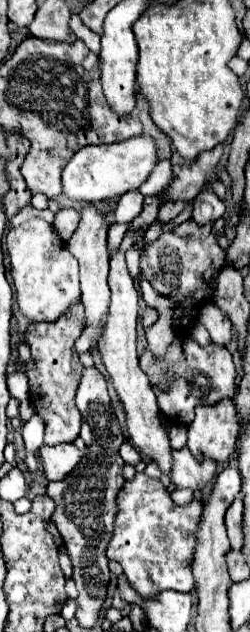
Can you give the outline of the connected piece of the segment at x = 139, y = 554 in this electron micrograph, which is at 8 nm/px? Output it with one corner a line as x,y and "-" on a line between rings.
136,473
132,481
124,483
116,503
116,527
106,553
108,559
116,559
124,567
124,575
140,599
148,601
166,589
184,593
194,591
196,579
192,573
192,557
196,549
196,529
202,515
202,503
194,499
186,507
174,505
162,483
144,473

